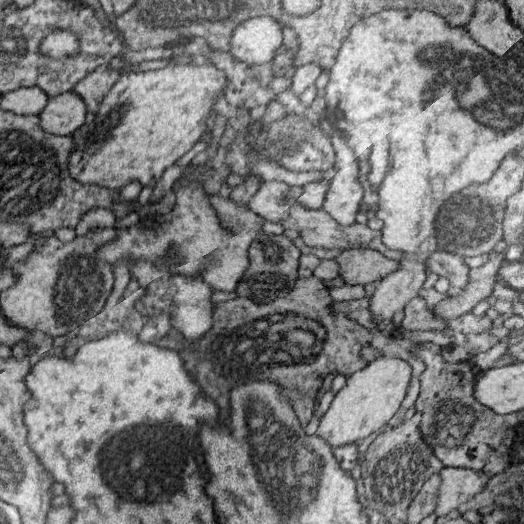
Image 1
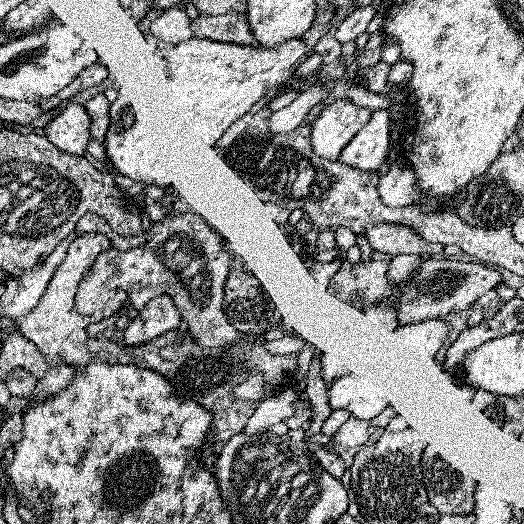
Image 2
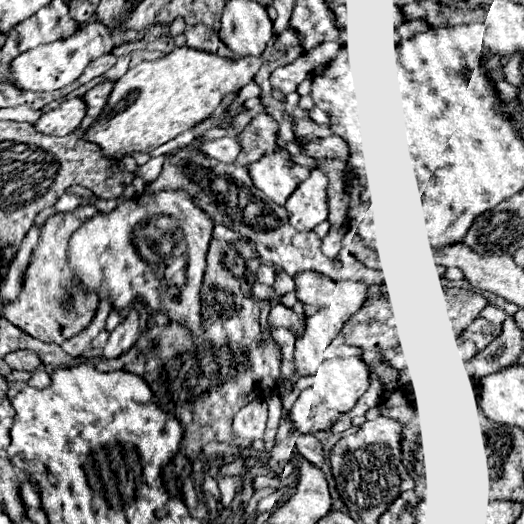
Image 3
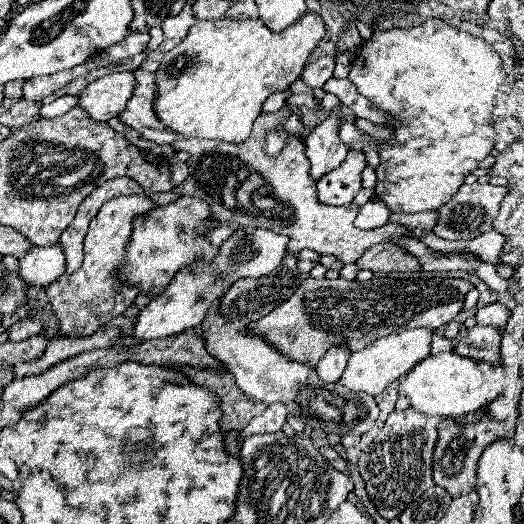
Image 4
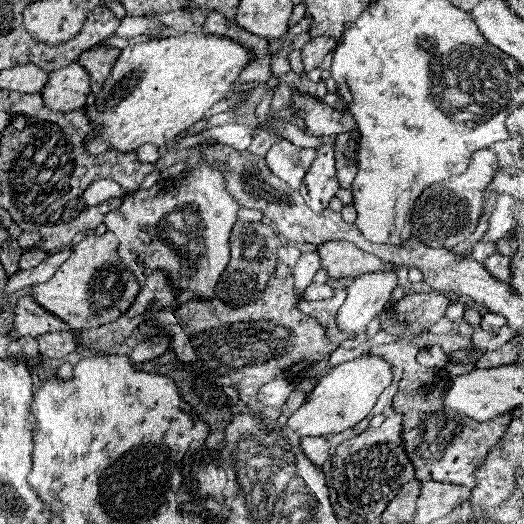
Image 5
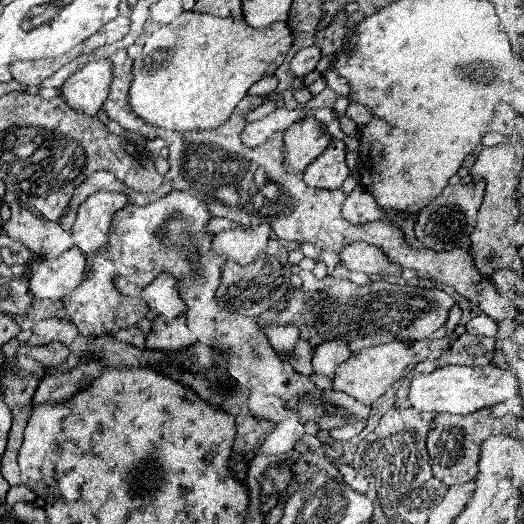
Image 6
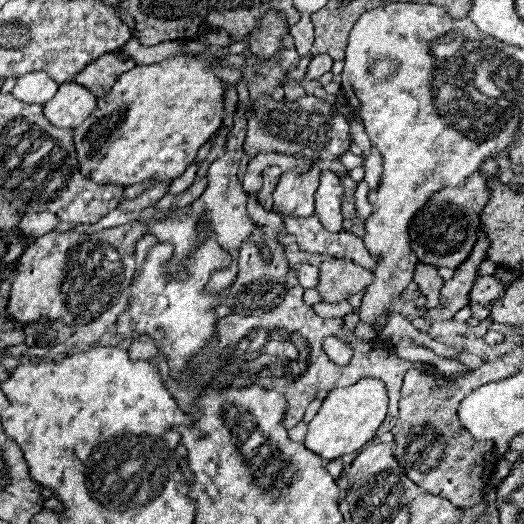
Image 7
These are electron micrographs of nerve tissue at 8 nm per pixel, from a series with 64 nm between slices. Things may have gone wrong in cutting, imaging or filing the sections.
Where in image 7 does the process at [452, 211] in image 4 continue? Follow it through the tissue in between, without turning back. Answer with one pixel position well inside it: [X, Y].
[444, 232]

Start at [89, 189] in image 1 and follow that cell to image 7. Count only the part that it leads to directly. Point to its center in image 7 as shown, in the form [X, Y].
[35, 163]

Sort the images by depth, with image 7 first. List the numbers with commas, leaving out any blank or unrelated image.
7, 1, 5, 3, 2, 6, 4

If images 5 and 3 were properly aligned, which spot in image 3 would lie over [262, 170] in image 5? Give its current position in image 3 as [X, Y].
[243, 188]

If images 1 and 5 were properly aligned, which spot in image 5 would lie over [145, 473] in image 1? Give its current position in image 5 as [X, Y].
[135, 495]

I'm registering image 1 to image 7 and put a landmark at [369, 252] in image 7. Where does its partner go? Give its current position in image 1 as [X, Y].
[386, 245]

